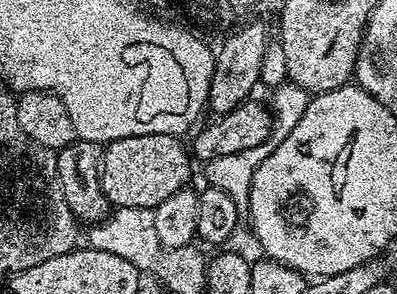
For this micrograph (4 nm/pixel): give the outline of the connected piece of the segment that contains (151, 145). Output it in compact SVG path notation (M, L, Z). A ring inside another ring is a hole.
M139 134L131 138L119 138L104 145L101 153L101 189L105 197L109 199L113 208L151 208L159 206L171 198L181 188L186 187L189 181L189 160L191 152L183 145L182 137L171 134Z

